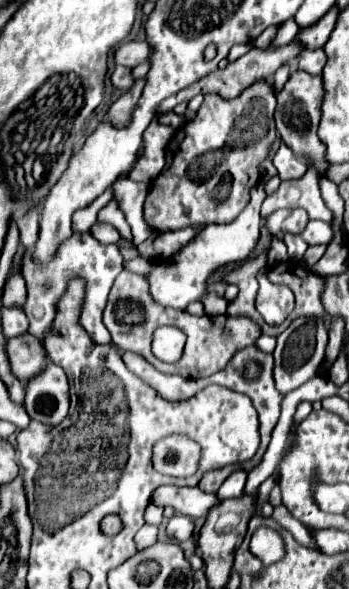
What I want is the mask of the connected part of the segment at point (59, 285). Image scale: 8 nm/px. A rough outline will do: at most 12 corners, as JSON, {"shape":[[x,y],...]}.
{"shape":[[72,234],[50,264],[20,260],[28,332],[54,332],[66,276],[86,280],[80,324],[108,344],[102,310],[124,268],[118,244]]}

